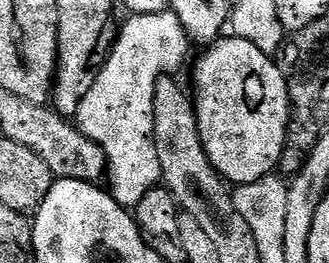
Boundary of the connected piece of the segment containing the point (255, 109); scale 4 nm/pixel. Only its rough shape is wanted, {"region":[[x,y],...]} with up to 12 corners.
{"region":[[223,37],[195,63],[195,116],[231,185],[278,168],[282,66]]}

